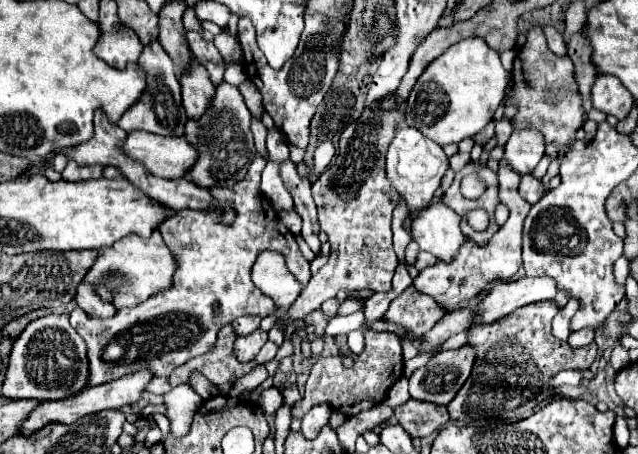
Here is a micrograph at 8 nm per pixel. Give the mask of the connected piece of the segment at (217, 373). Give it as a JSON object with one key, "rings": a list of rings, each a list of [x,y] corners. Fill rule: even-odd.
{"rings":[[[230,324],[222,326],[220,332],[218,332],[216,348],[212,352],[208,352],[208,354],[196,356],[194,360],[178,366],[170,374],[170,384],[178,386],[182,382],[188,382],[190,372],[198,370],[218,388],[220,394],[228,394],[238,378],[242,378],[244,374],[248,374],[252,368],[258,366],[256,360],[240,362],[236,358],[236,354],[234,354],[236,338],[238,338],[238,334],[234,332],[234,328]]]}

